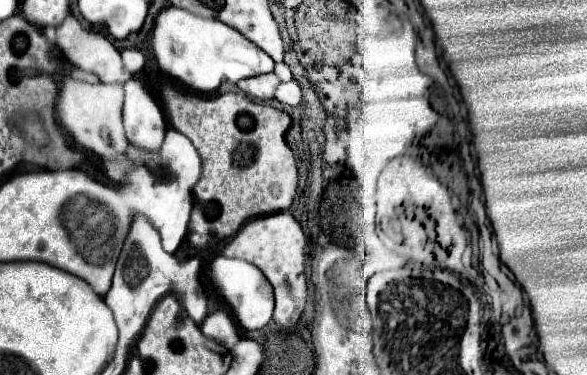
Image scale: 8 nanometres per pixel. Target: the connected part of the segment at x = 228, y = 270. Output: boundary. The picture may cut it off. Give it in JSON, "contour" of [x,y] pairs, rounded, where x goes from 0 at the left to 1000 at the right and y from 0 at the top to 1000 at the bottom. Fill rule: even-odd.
{"contour":[[[368,683],[361,699],[351,704],[344,731],[354,741],[354,752],[368,768],[368,779],[395,821],[402,853],[405,853],[405,827],[409,827],[409,869],[416,880],[443,880],[463,853],[463,827],[467,827],[463,763],[436,709],[426,709],[426,699],[409,693],[409,688]]]}

